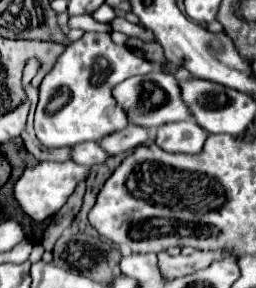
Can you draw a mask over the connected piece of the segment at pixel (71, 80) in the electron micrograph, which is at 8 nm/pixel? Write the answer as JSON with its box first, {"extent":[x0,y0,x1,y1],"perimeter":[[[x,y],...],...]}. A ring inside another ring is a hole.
{"extent":[34,32,180,148],"perimeter":[[[88,32],[80,40],[72,42],[66,52],[58,58],[56,66],[44,78],[40,86],[40,102],[34,116],[34,128],[38,128],[38,138],[46,140],[46,148],[62,148],[76,146],[86,140],[102,140],[118,130],[124,130],[128,122],[128,114],[116,102],[112,90],[116,84],[124,82],[130,76],[164,72],[176,74],[180,66],[174,62],[148,62],[138,56],[128,46],[114,44],[110,34]]]}

